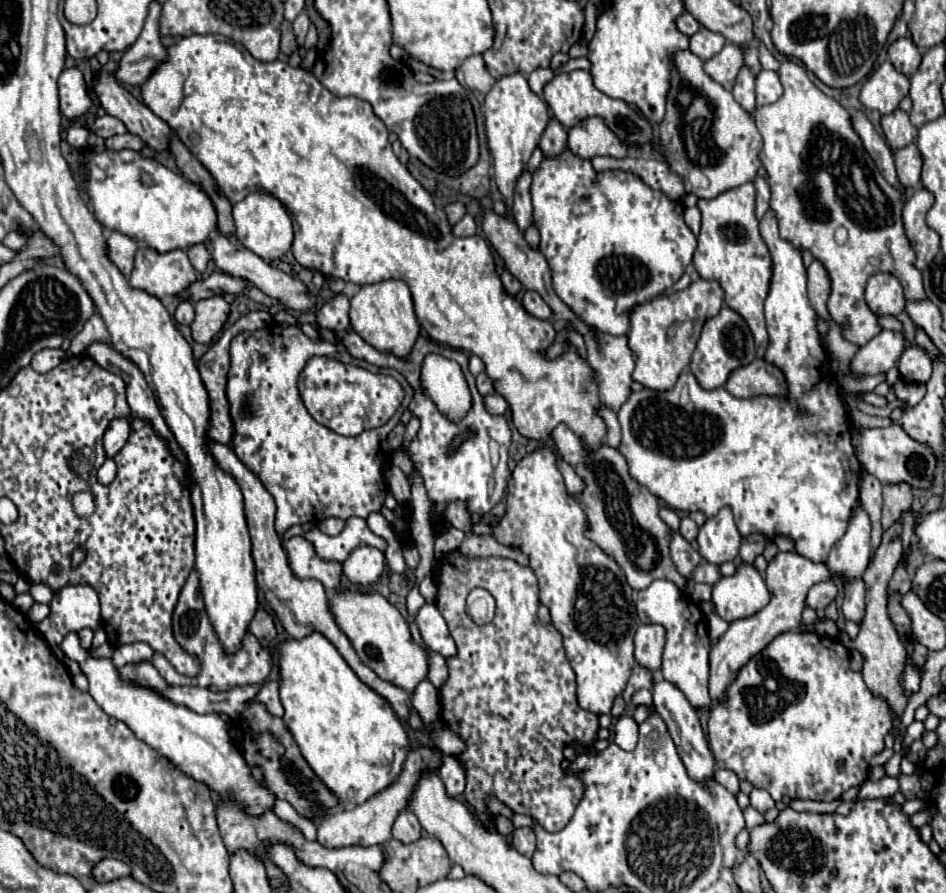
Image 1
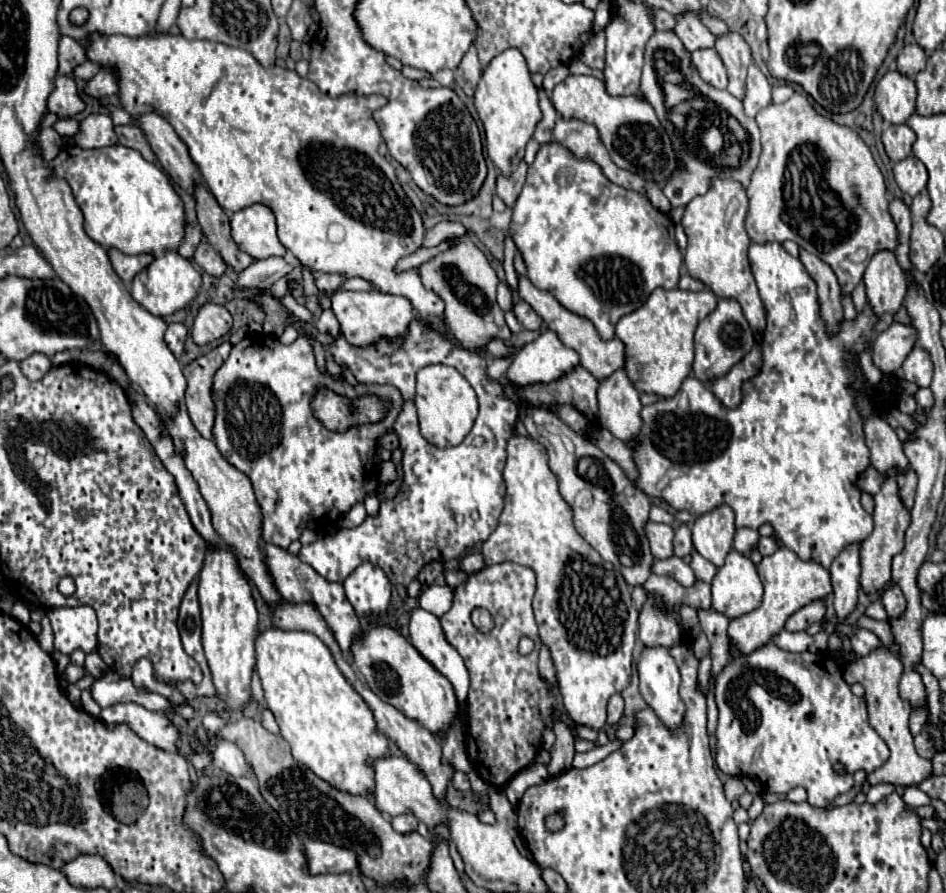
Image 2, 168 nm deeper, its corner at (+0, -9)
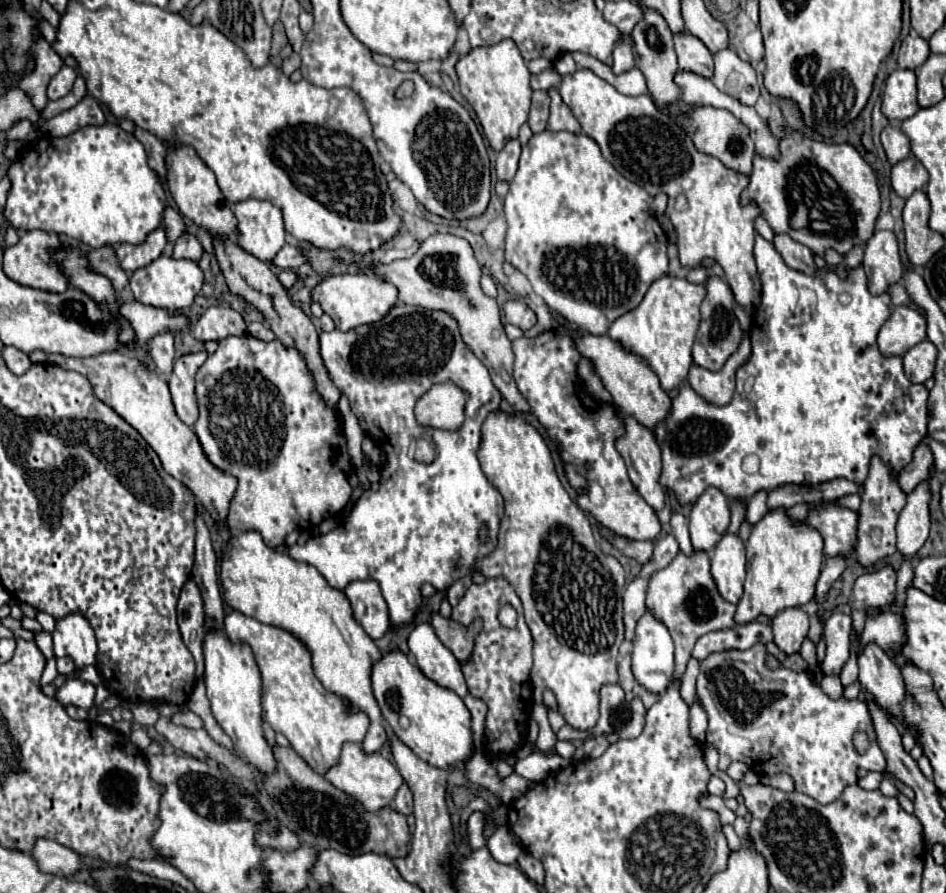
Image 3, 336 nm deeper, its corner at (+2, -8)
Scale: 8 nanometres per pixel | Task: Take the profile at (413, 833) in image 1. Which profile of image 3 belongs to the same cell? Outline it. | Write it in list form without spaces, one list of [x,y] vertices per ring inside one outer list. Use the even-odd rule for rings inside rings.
[[[406,784],[398,790],[396,798],[392,800],[392,808],[396,812],[404,814],[404,816],[410,816],[412,814],[412,792],[410,792],[410,788]]]

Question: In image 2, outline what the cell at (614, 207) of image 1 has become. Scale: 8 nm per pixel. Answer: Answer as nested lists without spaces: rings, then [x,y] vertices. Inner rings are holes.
[[[556,141],[540,145],[534,163],[528,167],[526,183],[524,183],[524,187],[522,187],[522,191],[520,191],[514,207],[512,207],[512,221],[510,221],[510,231],[508,231],[508,233],[510,233],[510,237],[512,237],[514,245],[516,245],[516,251],[522,255],[522,259],[524,259],[524,263],[526,263],[526,269],[528,269],[526,275],[528,275],[528,279],[530,279],[538,289],[552,293],[552,295],[558,299],[558,303],[560,303],[562,307],[566,307],[568,311],[572,311],[572,313],[576,313],[576,315],[586,317],[588,321],[592,321],[592,325],[596,327],[596,331],[598,331],[598,335],[600,335],[602,339],[612,339],[612,337],[614,337],[614,325],[618,323],[618,319],[624,317],[624,315],[628,315],[628,313],[632,313],[632,311],[636,311],[638,307],[642,307],[644,301],[648,299],[648,295],[650,295],[656,287],[674,289],[674,287],[678,285],[682,255],[680,255],[678,245],[676,245],[676,241],[674,241],[674,225],[672,225],[672,221],[670,221],[666,215],[662,215],[658,209],[654,209],[652,203],[650,203],[644,195],[640,195],[640,193],[636,193],[636,191],[628,191],[628,189],[624,189],[624,187],[620,187],[620,185],[614,185],[614,183],[602,173],[600,165],[596,165],[592,159],[576,159],[570,149],[562,147],[562,145],[556,143]]]

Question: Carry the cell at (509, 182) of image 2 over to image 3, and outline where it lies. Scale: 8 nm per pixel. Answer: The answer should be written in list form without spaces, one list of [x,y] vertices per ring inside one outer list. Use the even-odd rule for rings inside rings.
[[[508,140],[504,150],[496,154],[496,176],[502,182],[510,182],[514,178],[514,172],[518,170],[518,156],[520,156],[520,142]]]

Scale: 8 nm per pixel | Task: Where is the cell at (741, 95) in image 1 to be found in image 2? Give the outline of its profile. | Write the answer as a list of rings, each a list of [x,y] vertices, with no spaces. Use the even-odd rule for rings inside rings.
[[[728,31],[716,37],[714,49],[720,55],[728,73],[728,93],[732,93],[734,97],[742,97],[744,77],[746,77],[748,65],[752,63],[752,53],[750,53],[748,43],[742,39],[742,35]]]

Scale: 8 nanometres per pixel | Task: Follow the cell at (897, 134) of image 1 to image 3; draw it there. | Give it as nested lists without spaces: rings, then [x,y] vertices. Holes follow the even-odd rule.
[[[890,124],[882,130],[882,146],[886,150],[886,156],[888,156],[890,164],[896,164],[896,162],[910,156],[908,136],[900,128],[894,128]]]

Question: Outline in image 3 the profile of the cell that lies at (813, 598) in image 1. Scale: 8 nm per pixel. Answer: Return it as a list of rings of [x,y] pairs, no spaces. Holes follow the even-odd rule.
[[[786,608],[772,618],[774,628],[774,642],[780,646],[782,652],[796,654],[800,650],[802,640],[808,634],[810,616],[800,608]]]

